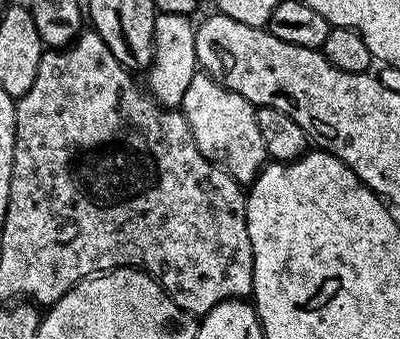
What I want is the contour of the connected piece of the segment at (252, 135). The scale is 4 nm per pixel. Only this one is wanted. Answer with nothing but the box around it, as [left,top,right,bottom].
[180,72,269,186]

